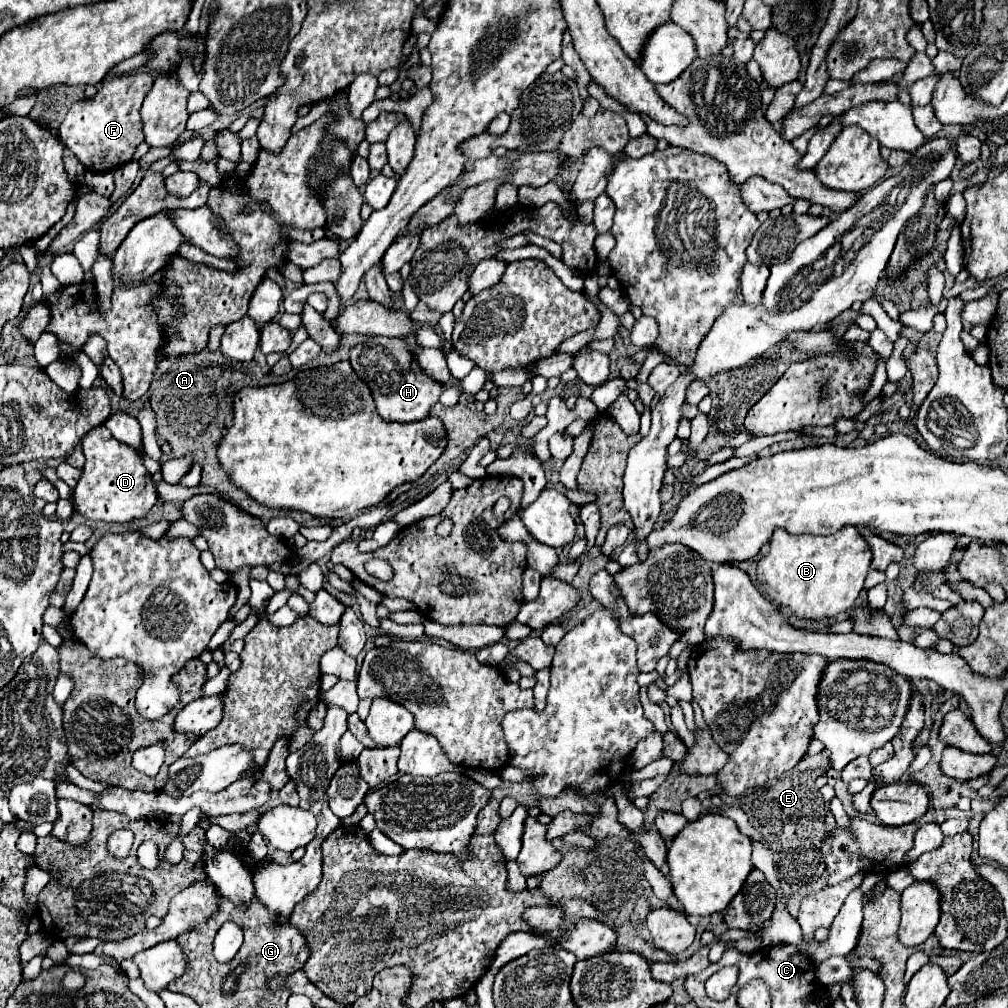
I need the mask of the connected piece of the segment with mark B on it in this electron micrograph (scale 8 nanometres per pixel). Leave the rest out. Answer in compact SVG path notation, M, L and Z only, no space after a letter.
M845 525L845 529L831 535L791 535L785 529L775 529L769 553L757 563L757 579L771 599L777 595L777 603L801 619L835 617L853 609L871 559L869 543L853 525Z

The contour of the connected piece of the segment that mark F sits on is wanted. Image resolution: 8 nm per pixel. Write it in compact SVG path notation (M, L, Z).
M149 71L109 75L97 85L93 99L81 99L71 105L65 121L59 127L59 137L79 159L85 169L107 173L131 161L139 143L145 141L143 121L139 115L141 103L153 85Z

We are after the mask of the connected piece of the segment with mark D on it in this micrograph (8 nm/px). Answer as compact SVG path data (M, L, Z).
M104 425L91 429L83 437L81 447L87 461L81 479L73 489L77 511L89 519L99 519L105 523L129 523L133 519L147 517L151 507L157 503L157 493L151 475L147 487L147 469L139 453L125 443L117 443Z

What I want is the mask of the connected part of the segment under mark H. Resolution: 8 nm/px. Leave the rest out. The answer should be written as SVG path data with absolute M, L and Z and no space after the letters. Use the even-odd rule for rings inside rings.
M367 337L363 343L351 347L349 361L355 373L369 385L377 411L385 421L409 423L425 419L445 389L439 381L433 381L423 373L403 339Z

